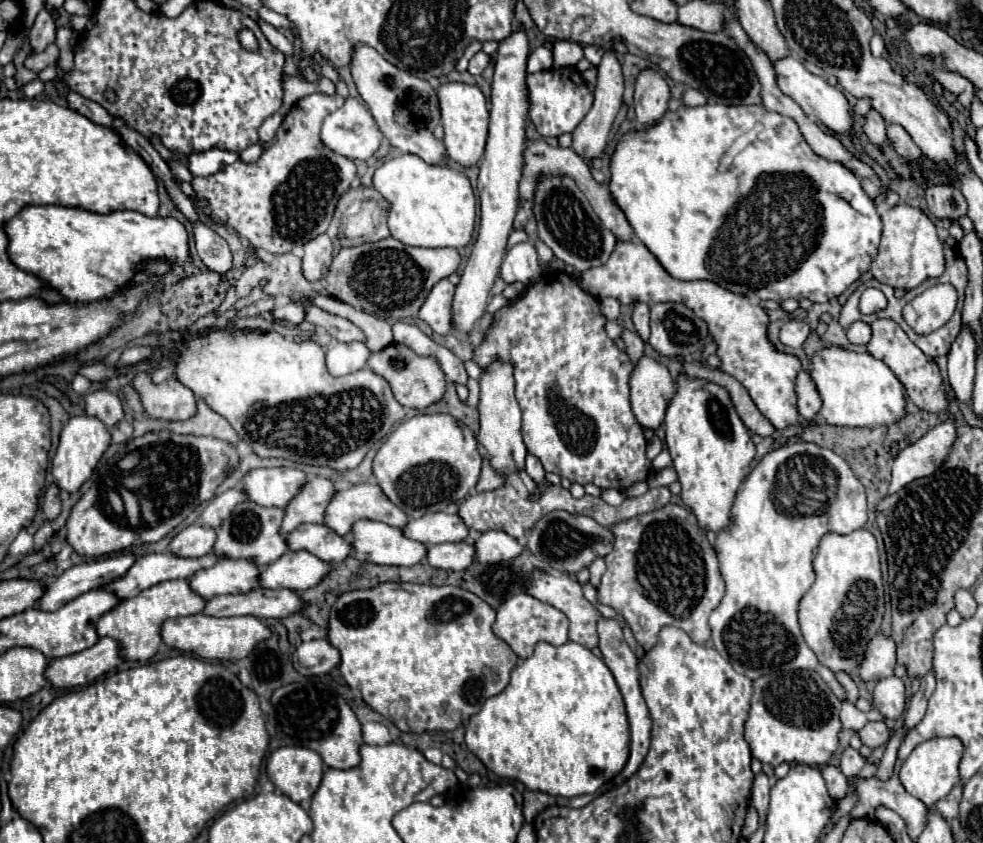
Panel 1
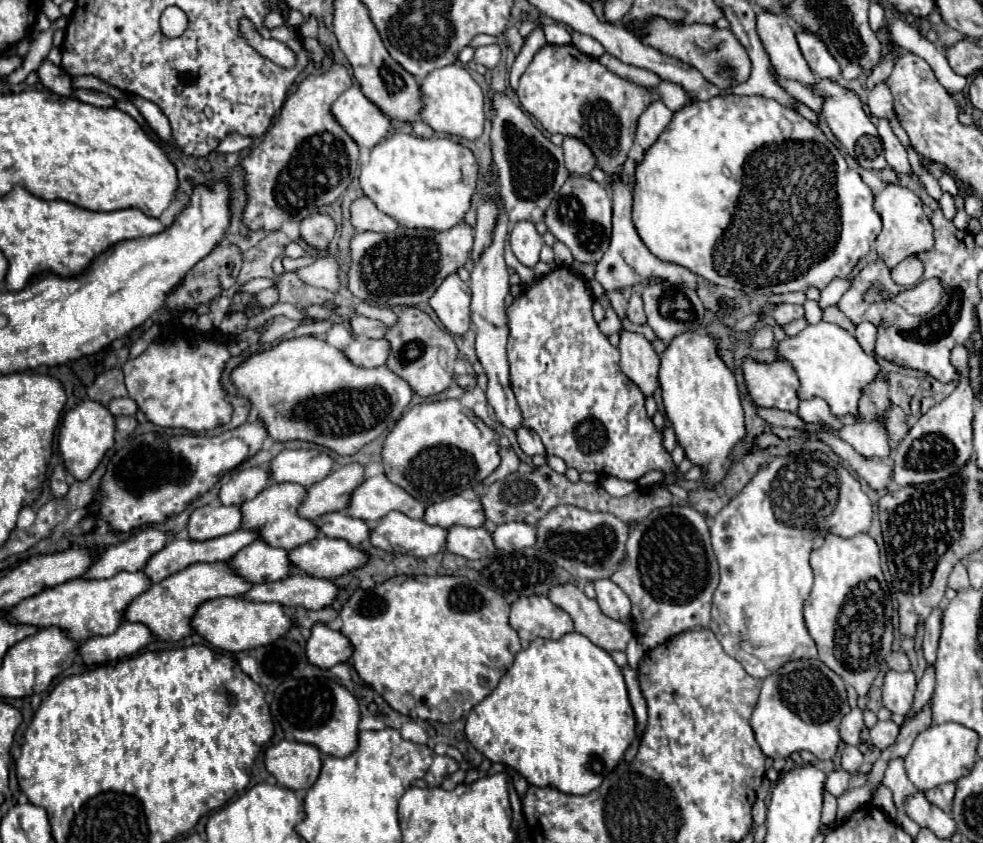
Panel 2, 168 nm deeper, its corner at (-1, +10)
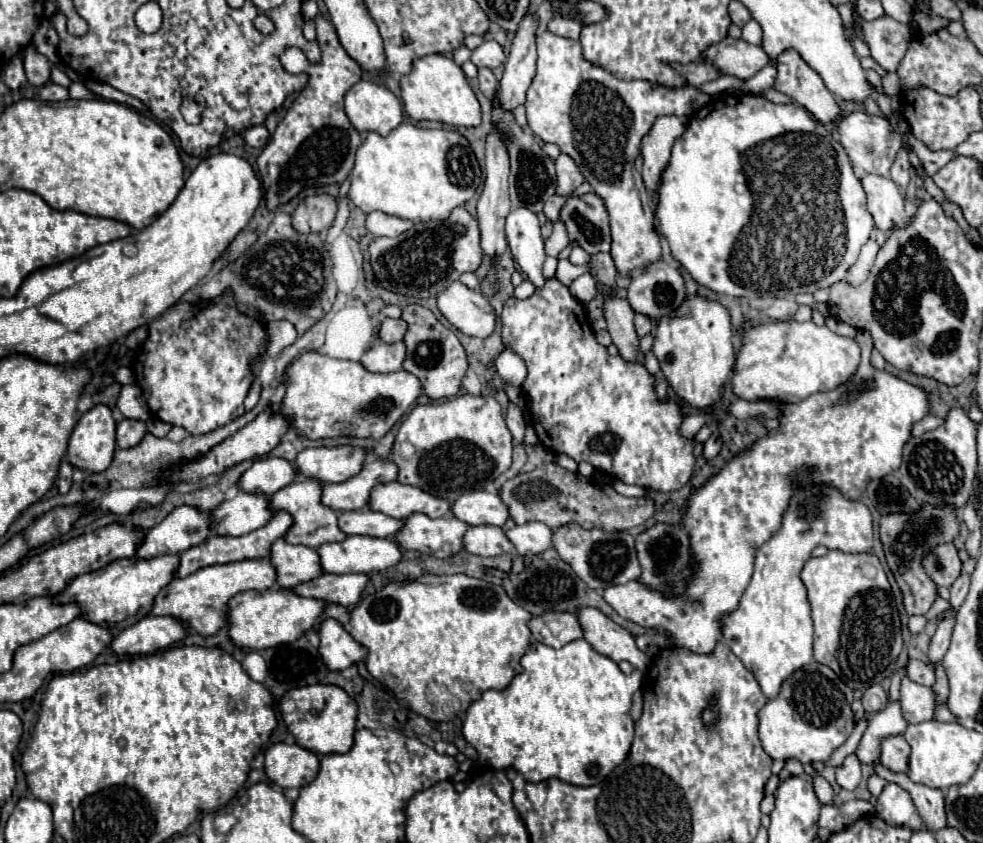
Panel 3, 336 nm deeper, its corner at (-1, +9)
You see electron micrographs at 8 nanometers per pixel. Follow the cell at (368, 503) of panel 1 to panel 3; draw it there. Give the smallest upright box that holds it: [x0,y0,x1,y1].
[369,482,451,518]

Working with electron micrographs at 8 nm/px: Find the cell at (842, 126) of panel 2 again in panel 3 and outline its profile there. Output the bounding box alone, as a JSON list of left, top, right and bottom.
[837,110,903,176]

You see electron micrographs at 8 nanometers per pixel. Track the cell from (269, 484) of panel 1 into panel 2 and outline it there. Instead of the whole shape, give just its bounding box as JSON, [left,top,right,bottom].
[269,449,333,487]

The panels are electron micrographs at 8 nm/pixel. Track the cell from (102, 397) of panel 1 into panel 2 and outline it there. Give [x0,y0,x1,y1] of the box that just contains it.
[107,397,137,417]

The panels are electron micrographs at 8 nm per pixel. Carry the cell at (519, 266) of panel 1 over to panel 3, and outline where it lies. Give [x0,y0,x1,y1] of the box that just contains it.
[505,208,547,288]

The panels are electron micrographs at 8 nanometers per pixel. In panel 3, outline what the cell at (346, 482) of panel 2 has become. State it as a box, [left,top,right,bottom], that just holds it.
[323,458,397,510]

